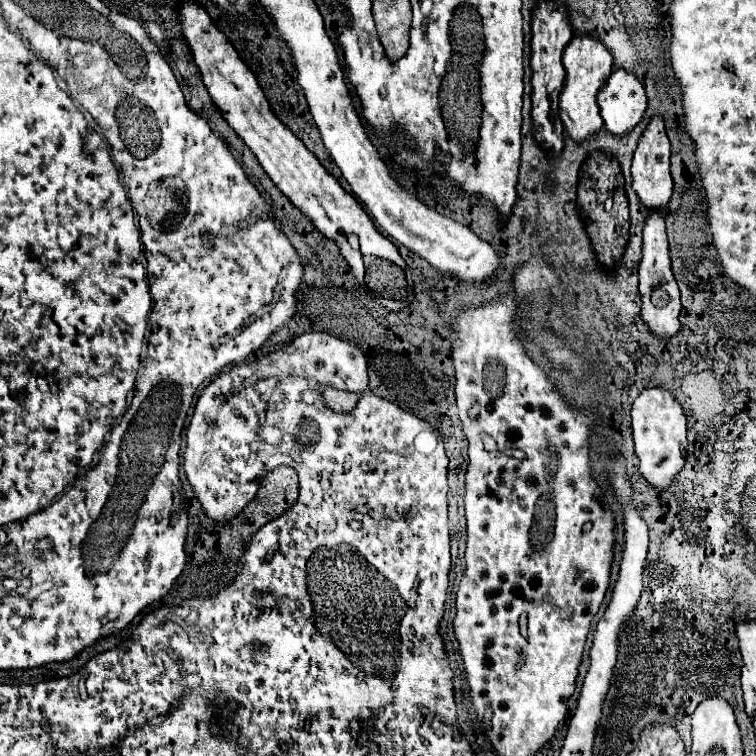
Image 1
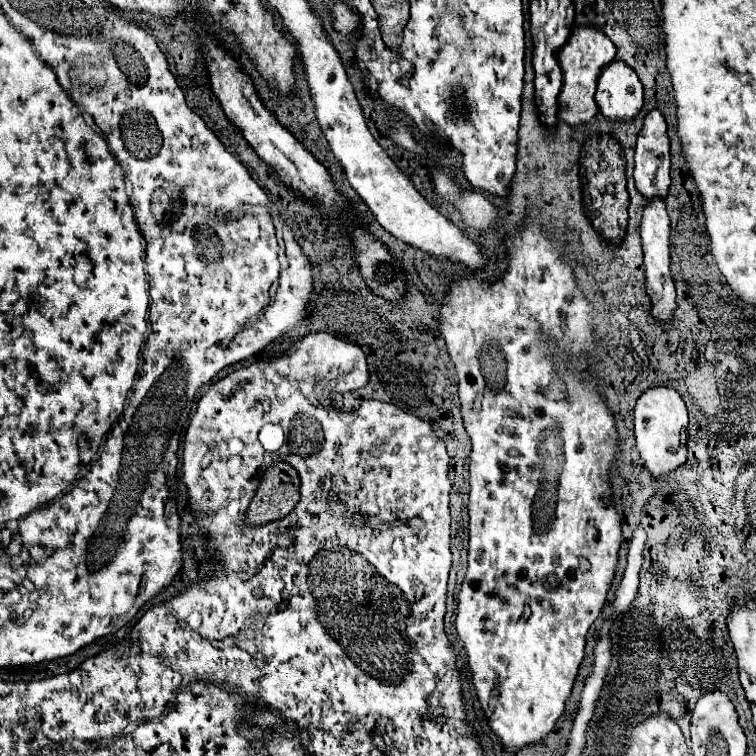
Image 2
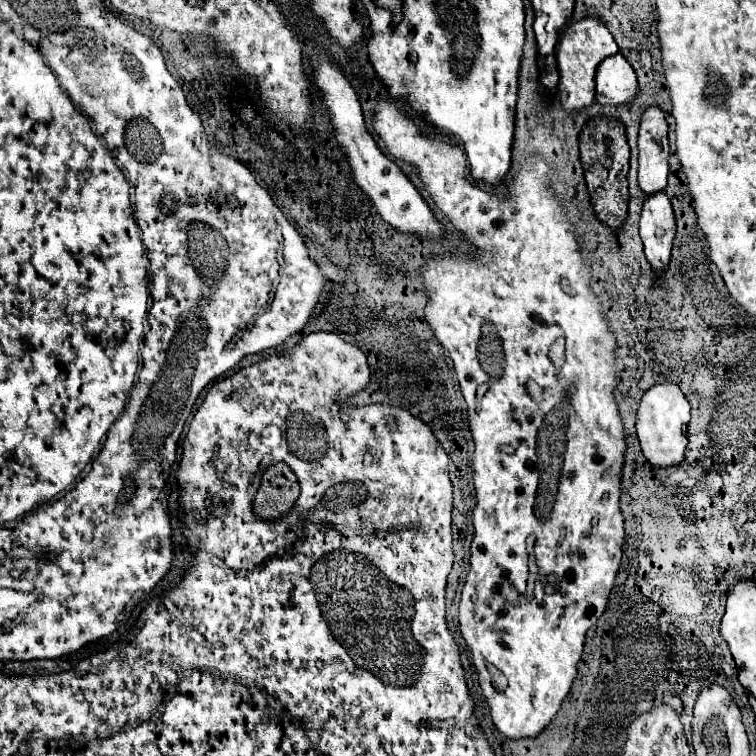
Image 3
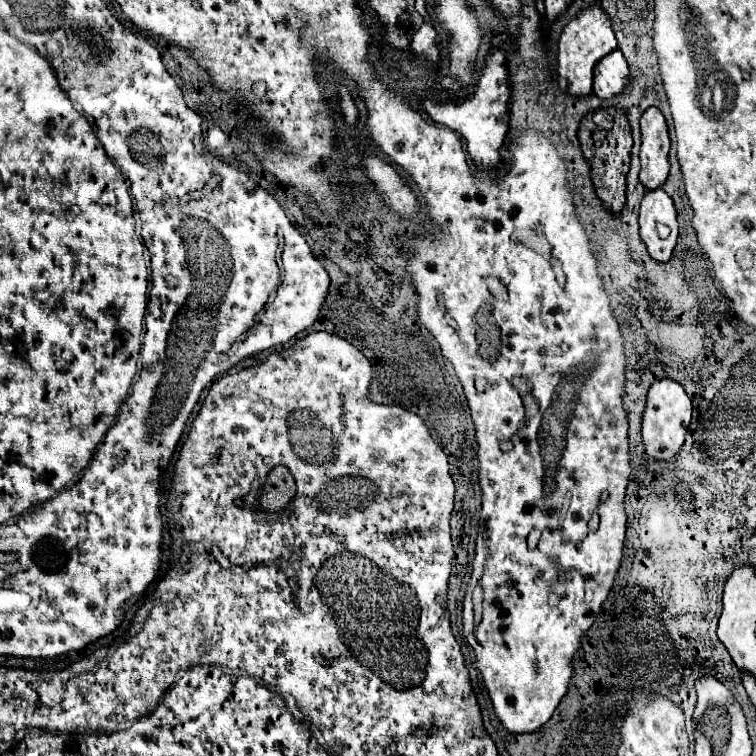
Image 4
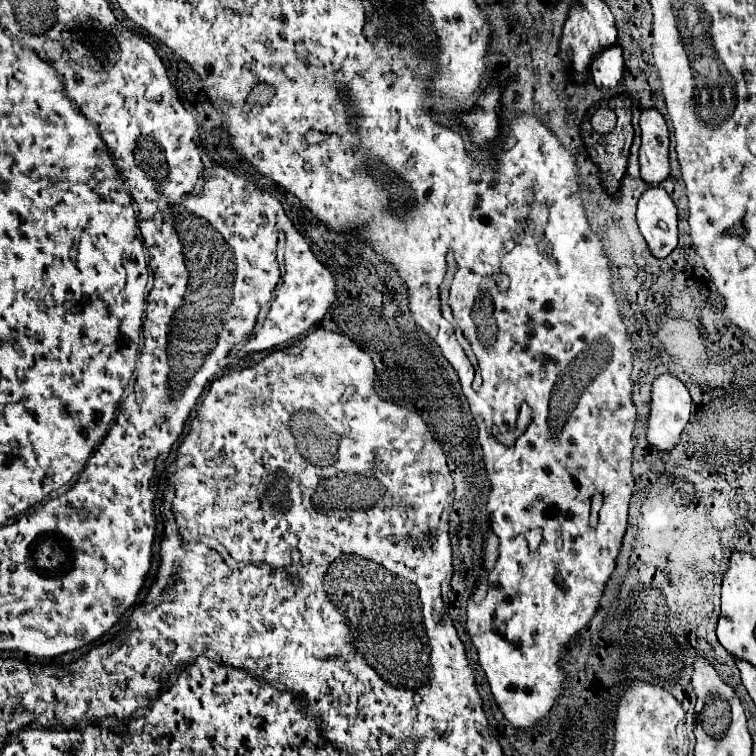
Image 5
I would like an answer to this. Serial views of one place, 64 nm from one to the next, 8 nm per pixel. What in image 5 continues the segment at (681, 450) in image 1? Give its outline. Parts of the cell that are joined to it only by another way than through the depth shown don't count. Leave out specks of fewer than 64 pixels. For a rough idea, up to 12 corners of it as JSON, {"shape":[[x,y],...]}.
{"shape":[[676,376],[652,386],[648,442],[670,450],[690,420]]}

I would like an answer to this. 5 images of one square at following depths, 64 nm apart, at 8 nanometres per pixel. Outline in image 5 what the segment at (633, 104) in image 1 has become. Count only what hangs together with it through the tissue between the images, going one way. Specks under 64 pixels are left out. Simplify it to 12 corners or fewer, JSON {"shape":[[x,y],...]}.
{"shape":[[618,44],[592,58],[590,74],[598,88],[620,84],[624,72]]}

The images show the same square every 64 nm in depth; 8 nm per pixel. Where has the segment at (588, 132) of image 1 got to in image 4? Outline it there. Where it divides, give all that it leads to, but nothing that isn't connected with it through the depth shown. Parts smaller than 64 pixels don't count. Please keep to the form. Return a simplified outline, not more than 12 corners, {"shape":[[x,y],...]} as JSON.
{"shape":[[580,10],[558,40],[560,88],[592,94],[592,70],[616,50],[610,16]]}

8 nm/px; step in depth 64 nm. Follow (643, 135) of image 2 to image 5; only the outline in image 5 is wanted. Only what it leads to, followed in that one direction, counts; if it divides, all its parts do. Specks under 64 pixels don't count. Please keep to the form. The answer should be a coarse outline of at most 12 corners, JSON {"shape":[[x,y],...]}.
{"shape":[[656,108],[640,116],[640,176],[666,180],[668,128]]}

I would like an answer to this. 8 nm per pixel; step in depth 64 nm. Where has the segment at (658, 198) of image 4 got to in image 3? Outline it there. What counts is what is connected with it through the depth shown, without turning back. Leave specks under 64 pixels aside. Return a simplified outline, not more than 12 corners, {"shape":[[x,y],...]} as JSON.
{"shape":[[664,192],[646,196],[640,238],[656,272],[666,270],[676,220]]}

